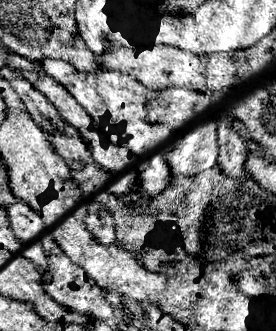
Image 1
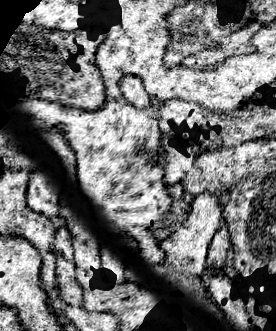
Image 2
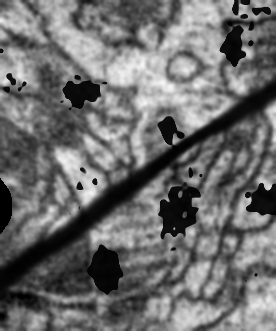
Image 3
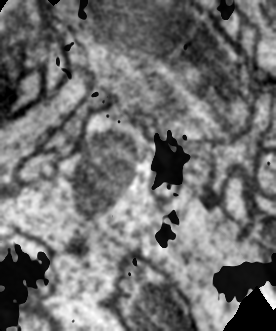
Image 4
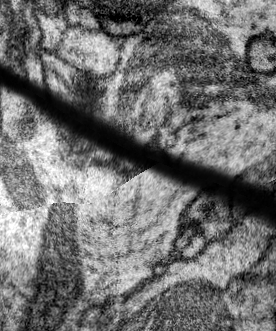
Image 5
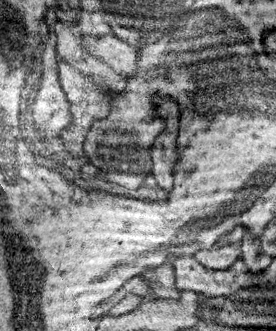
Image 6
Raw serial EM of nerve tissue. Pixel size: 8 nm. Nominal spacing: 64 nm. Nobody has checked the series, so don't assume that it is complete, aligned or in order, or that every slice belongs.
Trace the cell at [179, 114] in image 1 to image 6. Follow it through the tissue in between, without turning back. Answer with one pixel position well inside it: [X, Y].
[72, 81]

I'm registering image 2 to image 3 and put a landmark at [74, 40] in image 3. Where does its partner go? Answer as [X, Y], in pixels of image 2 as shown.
[244, 72]

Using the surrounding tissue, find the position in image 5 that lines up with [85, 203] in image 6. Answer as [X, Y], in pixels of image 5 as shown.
[100, 163]

